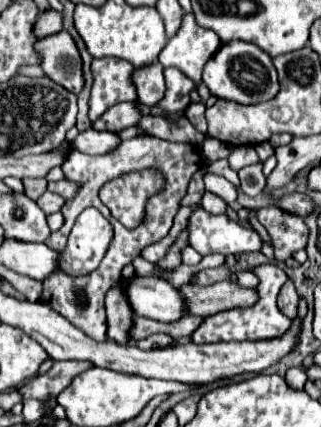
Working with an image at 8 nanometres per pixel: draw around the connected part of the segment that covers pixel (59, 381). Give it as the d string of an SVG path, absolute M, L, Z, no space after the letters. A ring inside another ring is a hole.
M53 361L53 367L39 375L29 379L23 387L17 391L23 399L47 399L51 395L59 395L75 375L91 369L93 365L87 361Z

